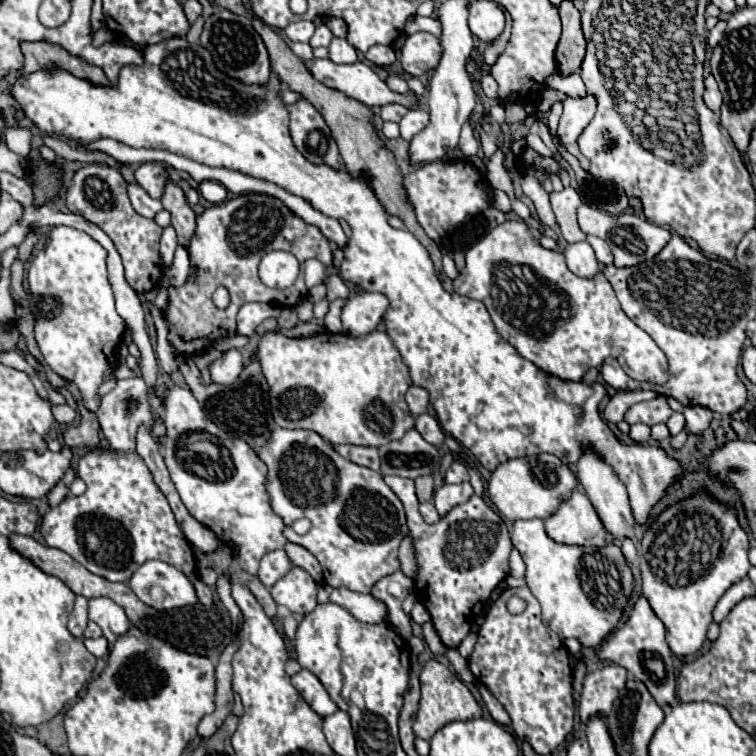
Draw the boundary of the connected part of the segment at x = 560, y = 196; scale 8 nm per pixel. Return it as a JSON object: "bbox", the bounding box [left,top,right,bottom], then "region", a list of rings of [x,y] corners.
{"bbox":[550,187,586,243],"region":[[[566,187],[560,193],[554,191],[550,195],[550,203],[552,203],[552,211],[556,215],[562,237],[568,243],[586,241],[586,233],[582,233],[582,229],[578,227],[578,217],[576,217],[576,209],[582,205],[580,195],[572,187]]]}

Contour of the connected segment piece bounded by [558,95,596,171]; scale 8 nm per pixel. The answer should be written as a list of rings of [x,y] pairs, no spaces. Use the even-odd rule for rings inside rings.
[[[586,95],[580,99],[568,97],[564,101],[564,113],[560,117],[560,125],[558,125],[558,137],[564,143],[564,147],[576,155],[581,167],[588,171],[589,160],[578,149],[578,135],[582,133],[582,129],[590,123],[590,119],[596,113],[596,97]]]

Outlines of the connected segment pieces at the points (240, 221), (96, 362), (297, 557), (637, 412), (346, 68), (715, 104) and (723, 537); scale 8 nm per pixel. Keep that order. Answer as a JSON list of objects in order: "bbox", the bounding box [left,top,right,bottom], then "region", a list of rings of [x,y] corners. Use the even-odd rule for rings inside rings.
[{"bbox":[158,193,332,357],"region":[[[248,193],[238,195],[230,201],[208,207],[196,219],[196,233],[190,239],[190,277],[182,287],[170,285],[168,267],[158,287],[168,289],[168,305],[164,309],[164,319],[168,323],[168,343],[174,351],[184,353],[186,357],[196,355],[198,351],[210,347],[220,337],[236,335],[236,313],[248,301],[276,303],[282,307],[292,307],[308,295],[304,285],[304,273],[288,289],[268,289],[258,277],[258,263],[270,251],[288,251],[300,265],[306,259],[316,257],[322,265],[332,263],[330,241],[314,227],[296,217],[282,201]],[[224,285],[230,291],[232,303],[226,311],[220,311],[212,303],[212,293]]]},{"bbox":[28,227,126,411],"region":[[[52,227],[48,241],[44,245],[42,251],[38,251],[38,255],[32,259],[32,265],[28,269],[28,283],[30,283],[30,291],[36,297],[54,297],[60,301],[60,309],[56,311],[54,317],[42,317],[34,327],[34,335],[38,341],[38,347],[46,359],[46,363],[66,381],[72,381],[78,385],[84,403],[88,409],[96,411],[100,405],[100,399],[96,395],[98,385],[104,381],[106,375],[112,373],[112,355],[114,349],[126,329],[126,323],[120,319],[120,315],[116,313],[114,307],[114,295],[112,295],[112,287],[108,283],[108,275],[106,275],[106,251],[102,249],[102,245],[98,241],[94,241],[88,233],[72,229],[72,227]]]},{"bbox":[284,543,322,583],"region":[[[288,543],[288,545],[284,547],[284,551],[286,551],[286,555],[288,555],[288,559],[290,559],[290,563],[292,563],[294,567],[304,569],[306,573],[312,575],[312,579],[314,579],[316,583],[322,583],[322,567],[320,567],[318,559],[316,559],[310,551],[306,551],[304,547],[300,547],[300,545],[296,545],[296,543]]]},{"bbox":[626,397,672,425],"region":[[[656,397],[652,401],[642,401],[630,407],[630,411],[626,413],[626,421],[630,425],[634,423],[646,423],[646,425],[656,425],[656,423],[666,423],[672,415],[672,409],[666,403],[666,397]]]},{"bbox":[308,59,418,107],"region":[[[312,59],[312,63],[308,65],[308,71],[320,83],[346,93],[348,97],[352,97],[352,99],[356,99],[356,101],[360,101],[360,103],[364,103],[368,107],[374,107],[374,105],[382,107],[382,105],[388,105],[388,103],[402,103],[406,107],[418,107],[418,103],[416,103],[418,99],[416,99],[416,95],[412,91],[408,95],[398,95],[398,93],[390,91],[388,85],[368,65],[364,65],[362,61],[350,63],[350,65],[338,65],[338,63],[332,63],[330,59]]]},{"bbox":[704,75,722,113],"region":[[[708,75],[704,79],[704,85],[706,85],[706,91],[704,91],[704,103],[714,111],[714,113],[720,113],[720,105],[722,105],[722,95],[718,91],[718,85],[714,81],[712,75]]]},{"bbox":[640,495,750,655],"region":[[[704,495],[690,497],[664,511],[646,531],[640,547],[640,571],[642,571],[642,593],[650,601],[654,613],[666,627],[666,641],[674,655],[692,655],[704,641],[708,625],[712,623],[712,609],[718,599],[750,569],[748,561],[748,537],[740,529],[732,509],[726,509]]]}]

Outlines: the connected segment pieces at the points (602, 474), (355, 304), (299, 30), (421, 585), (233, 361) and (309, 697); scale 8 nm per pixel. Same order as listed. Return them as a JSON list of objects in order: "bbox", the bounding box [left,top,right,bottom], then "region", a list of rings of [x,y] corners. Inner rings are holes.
[{"bbox":[576,451,634,539],"region":[[[586,451],[578,465],[576,465],[576,475],[580,485],[584,487],[590,503],[594,505],[604,529],[614,537],[614,539],[632,539],[634,537],[634,519],[630,513],[630,505],[628,505],[628,497],[626,497],[626,489],[622,485],[622,481],[618,481],[618,477],[614,477],[614,471],[610,469],[610,465],[606,465],[598,453],[594,451]]]},{"bbox":[342,293,388,335],"region":[[[358,293],[346,299],[342,307],[342,333],[362,333],[368,335],[374,331],[388,307],[386,297],[380,293]]]},{"bbox":[284,21,314,43],"region":[[[296,21],[296,23],[290,23],[284,33],[292,39],[292,41],[302,41],[302,43],[308,43],[312,33],[314,33],[314,23],[312,21]]]},{"bbox":[386,475,512,649],"region":[[[386,475],[386,485],[402,501],[408,519],[408,537],[414,543],[418,571],[414,575],[414,589],[420,601],[426,593],[426,609],[434,621],[434,629],[442,643],[456,649],[458,643],[470,633],[474,617],[478,617],[490,593],[508,575],[508,555],[512,541],[506,523],[496,515],[482,497],[474,495],[470,501],[452,507],[436,525],[422,519],[418,511],[418,497],[414,479]]]},{"bbox":[210,349,244,385],"region":[[[230,349],[220,359],[216,359],[212,363],[212,367],[210,367],[212,383],[216,383],[216,385],[232,385],[240,377],[242,369],[244,369],[242,355],[238,353],[238,349]]]},{"bbox":[292,669,338,717],"region":[[[302,669],[296,675],[292,675],[292,685],[298,689],[298,693],[308,701],[308,705],[320,717],[332,715],[338,709],[336,703],[330,699],[328,691],[324,689],[324,685],[320,683],[320,679],[314,673],[310,673],[308,669]]]}]

